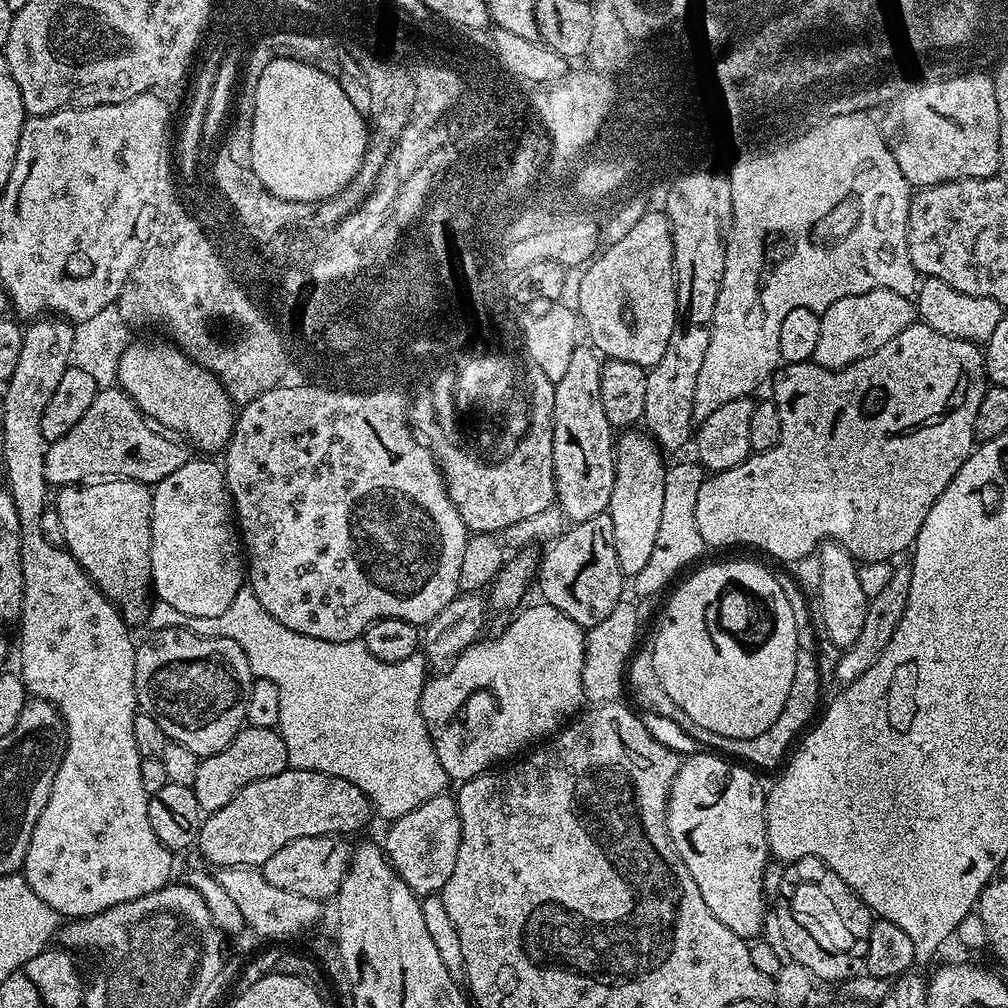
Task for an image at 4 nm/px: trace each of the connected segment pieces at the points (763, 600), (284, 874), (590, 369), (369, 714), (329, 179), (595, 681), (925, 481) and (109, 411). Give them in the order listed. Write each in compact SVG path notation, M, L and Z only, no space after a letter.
M724 560L721 564L708 564L700 568L689 580L684 580L676 588L676 593L668 600L664 608L664 617L660 620L660 629L656 632L656 641L650 644L654 654L654 670L658 674L658 682L662 682L662 690L698 722L698 726L706 726L714 734L722 734L726 738L754 738L770 726L774 726L774 718L782 714L782 706L786 706L786 698L790 694L790 686L797 683L798 665L796 654L801 651L802 638L794 630L794 613L790 610L790 602L786 594L782 594L782 586L778 586L778 575L752 560Z
M343 835L315 836L298 838L282 846L282 850L262 866L266 882L270 882L270 886L278 886L278 890L290 890L290 894L302 894L302 898L311 900L324 902L327 896L328 899L335 897L350 863L350 844L344 840L347 839Z
M578 346L566 374L555 385L552 415L555 503L572 524L581 524L607 512L610 490L614 490L616 446L613 426L606 422L606 410L602 410L601 363L601 357L591 347Z
M247 586L240 588L238 594L234 594L234 602L230 602L230 606L214 618L182 614L182 610L174 610L170 602L153 599L148 606L146 628L149 633L160 632L163 628L177 628L190 634L230 638L238 642L238 646L242 646L242 654L246 654L246 662L250 662L253 677L269 679L278 688L278 731L282 742L286 742L289 765L346 778L346 782L358 786L358 790L368 796L377 817L400 816L400 796L417 805L449 787L448 775L446 770L442 770L442 762L438 762L438 754L420 713L420 695L426 675L425 661L419 655L402 658L402 662L378 662L378 658L374 658L374 654L370 654L360 640L326 642L322 638L298 634L270 615Z
M275 59L263 70L257 84L250 165L261 189L290 202L314 203L338 194L358 173L367 153L369 125L354 108L349 89L336 80L335 75L303 60Z
M627 602L614 606L614 610L598 626L587 629L584 645L584 694L592 702L612 702L626 688L626 669L637 647L636 635L640 632L640 616Z
M917 322L902 334L890 338L886 346L882 346L874 354L862 358L845 368L823 368L815 362L803 364L784 364L771 377L772 392L770 398L776 403L778 422L782 422L782 430L778 442L770 450L758 452L748 457L738 466L730 470L711 473L701 484L698 492L700 504L706 509L712 508L716 500L724 507L724 540L728 544L753 544L764 552L769 552L776 560L795 562L813 555L825 542L841 544L857 561L874 560L891 561L899 552L907 553L915 545L918 530L922 530L922 522L926 522L926 514L930 514L930 506L938 502L938 494L946 490L946 486L958 474L958 470L971 454L976 435L974 434L974 418L978 414L978 406L982 406L982 398L990 384L984 370L984 353L981 345L972 344L969 340L950 338L946 334L938 334L923 322Z
M113 386L99 389L90 410L78 418L74 430L45 447L44 476L52 486L79 486L102 480L133 480L154 486L189 458L189 449L179 439L154 426L123 388Z

